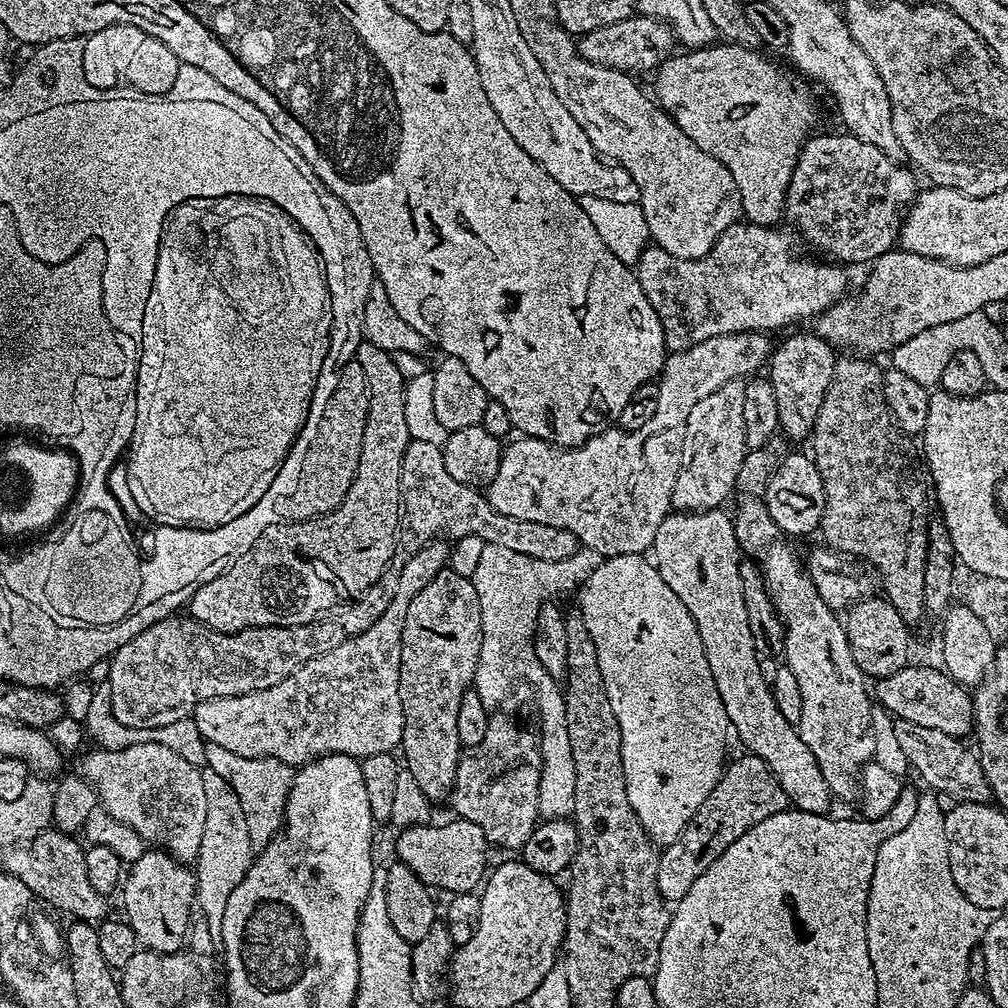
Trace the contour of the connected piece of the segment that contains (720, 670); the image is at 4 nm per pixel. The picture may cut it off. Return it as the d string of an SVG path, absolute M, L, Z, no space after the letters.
M709 508L706 512L682 512L679 510L669 511L668 517L662 522L662 526L658 526L658 534L654 534L654 542L650 549L651 555L654 557L654 563L658 574L662 574L662 582L666 582L666 586L670 586L670 590L674 590L674 594L678 594L678 598L682 602L682 606L686 606L686 610L690 610L690 614L694 618L694 622L698 626L698 634L702 638L702 646L706 650L706 660L710 662L710 672L718 686L718 692L724 703L724 709L728 715L729 725L734 729L734 736L745 744L747 751L753 756L762 758L762 762L766 762L766 766L770 766L770 770L778 778L778 782L782 786L782 790L787 794L789 801L799 811L802 812L818 812L821 814L829 811L828 807L834 804L832 788L828 784L828 780L824 777L824 771L820 768L820 763L816 761L815 754L810 750L810 746L800 736L800 729L797 725L792 724L786 718L786 714L782 714L782 710L778 710L778 702L772 693L772 686L769 677L764 677L764 668L760 665L760 656L756 653L756 636L752 633L752 620L748 617L748 600L744 597L744 580L740 577L740 562L742 563L742 555L739 542L735 538L735 526L733 517L724 513L720 508Z

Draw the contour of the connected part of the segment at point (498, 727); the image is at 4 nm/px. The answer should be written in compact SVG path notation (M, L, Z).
M502 713L489 717L482 742L461 757L450 804L461 819L482 828L489 845L518 850L540 816L540 747L536 734Z

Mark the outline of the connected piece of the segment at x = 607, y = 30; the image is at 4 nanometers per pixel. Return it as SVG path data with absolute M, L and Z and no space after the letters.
M633 14L622 22L610 26L598 26L598 30L583 33L578 40L578 51L582 58L595 60L607 68L619 68L622 72L637 74L660 67L669 56L673 55L674 37L672 28L665 20L655 20L653 16Z

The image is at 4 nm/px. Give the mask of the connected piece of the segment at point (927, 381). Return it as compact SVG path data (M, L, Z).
M987 311L975 312L964 318L958 318L949 324L927 328L925 332L918 334L914 339L909 340L908 343L898 344L895 348L891 349L891 367L902 370L902 374L910 374L910 378L914 378L914 382L922 382L925 386L936 386L939 385L940 379L942 378L942 370L946 370L946 362L950 362L950 358L954 354L958 352L972 352L982 362L987 383L992 386L999 385L996 384L1000 380L1000 364L996 361L996 351L999 350L1000 344L996 341L997 325L994 323L994 320L994 325L992 325L992 320L988 315L989 313Z

